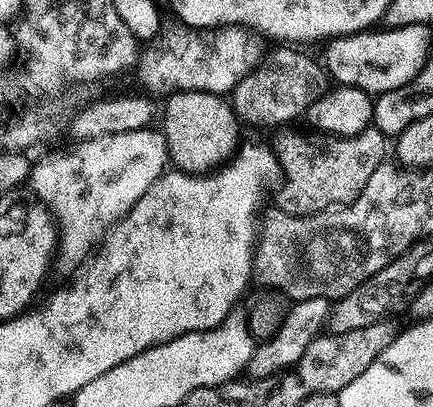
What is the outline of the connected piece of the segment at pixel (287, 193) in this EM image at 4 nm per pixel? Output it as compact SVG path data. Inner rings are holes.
M282 127L277 130L272 144L272 154L277 168L282 169L282 190L278 193L277 208L284 213L292 215L306 215L308 213L318 213L322 209L333 209L335 205L345 205L347 201L356 199L360 195L362 188L372 177L372 171L383 164L386 153L388 138L379 129L368 128L359 133L349 135L335 135L333 133L323 133L321 131L309 131L301 133L294 127Z

